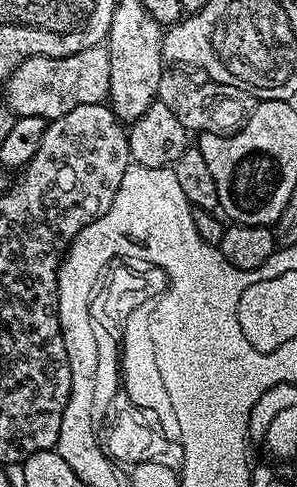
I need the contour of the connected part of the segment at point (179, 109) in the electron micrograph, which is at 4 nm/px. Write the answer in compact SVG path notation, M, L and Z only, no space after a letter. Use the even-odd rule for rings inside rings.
M186 70L163 71L158 87L157 103L168 106L176 118L191 133L201 134L211 132L217 136L237 132L248 122L248 118L254 113L256 103L254 97L249 96L244 90L227 84L217 84L215 80L206 78L197 84ZM174 71L174 72L170 72Z

